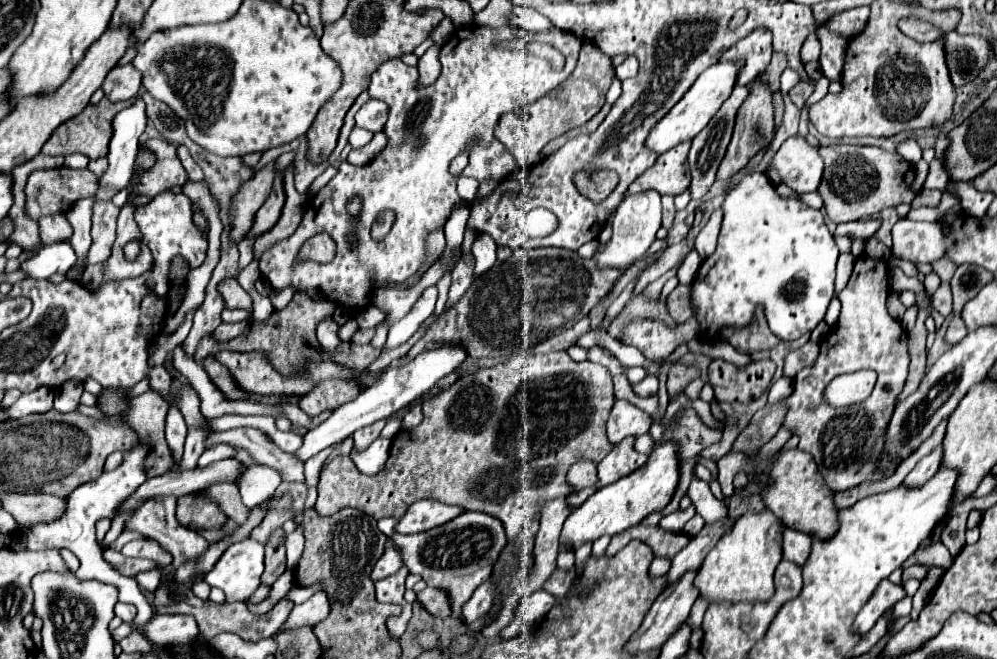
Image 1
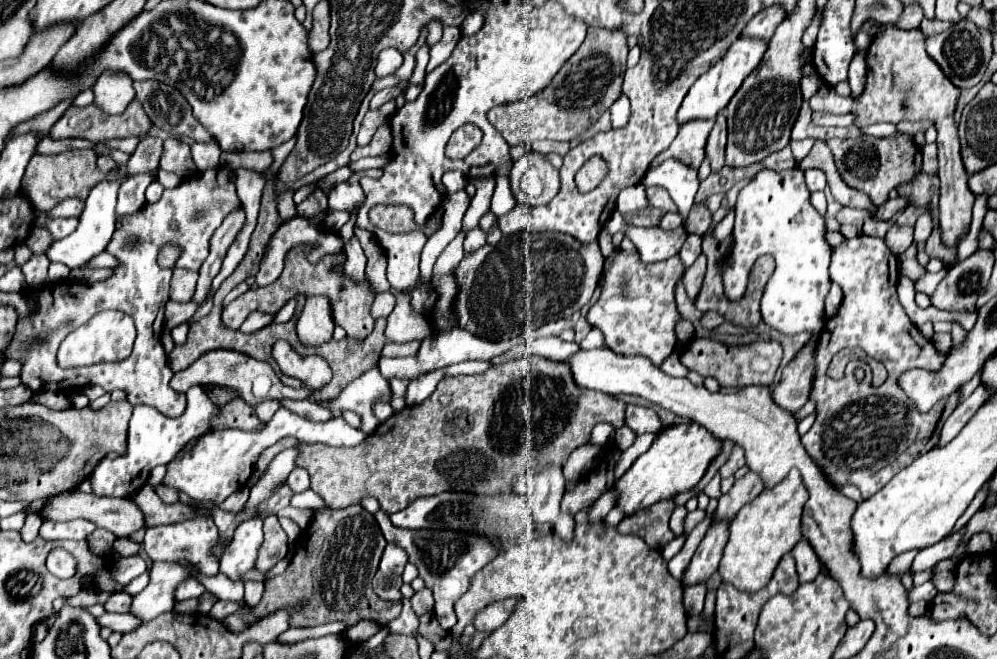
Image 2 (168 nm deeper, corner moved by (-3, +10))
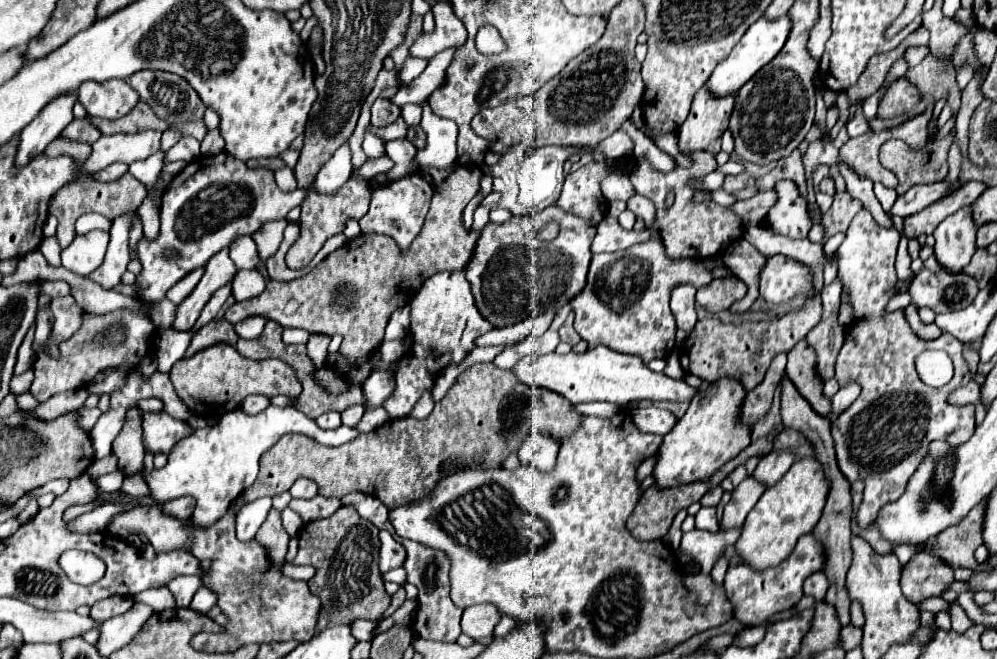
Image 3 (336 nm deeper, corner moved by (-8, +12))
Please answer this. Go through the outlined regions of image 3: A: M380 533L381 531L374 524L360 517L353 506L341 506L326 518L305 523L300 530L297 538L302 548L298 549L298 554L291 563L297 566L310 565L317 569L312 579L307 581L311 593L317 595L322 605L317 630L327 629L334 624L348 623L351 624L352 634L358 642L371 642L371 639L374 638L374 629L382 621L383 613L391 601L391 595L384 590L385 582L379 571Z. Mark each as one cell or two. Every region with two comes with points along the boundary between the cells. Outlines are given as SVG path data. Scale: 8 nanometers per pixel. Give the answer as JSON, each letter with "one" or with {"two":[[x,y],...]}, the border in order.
{"A":{"two":[[381,618],[356,618],[350,623]]}}

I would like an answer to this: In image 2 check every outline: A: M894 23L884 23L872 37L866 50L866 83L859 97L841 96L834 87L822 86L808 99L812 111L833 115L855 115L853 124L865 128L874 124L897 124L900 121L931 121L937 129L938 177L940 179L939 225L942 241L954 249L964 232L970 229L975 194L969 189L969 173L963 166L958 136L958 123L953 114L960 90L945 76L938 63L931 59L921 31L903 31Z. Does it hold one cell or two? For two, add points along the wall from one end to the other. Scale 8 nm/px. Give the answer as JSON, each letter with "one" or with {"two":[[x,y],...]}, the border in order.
{"A":"one"}

